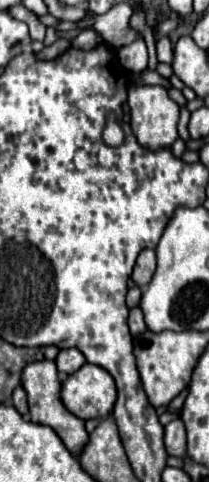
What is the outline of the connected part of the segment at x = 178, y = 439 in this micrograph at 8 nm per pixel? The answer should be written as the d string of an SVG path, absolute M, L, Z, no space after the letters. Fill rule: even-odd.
M174 418L164 426L164 446L170 456L186 456L186 432L180 418Z

